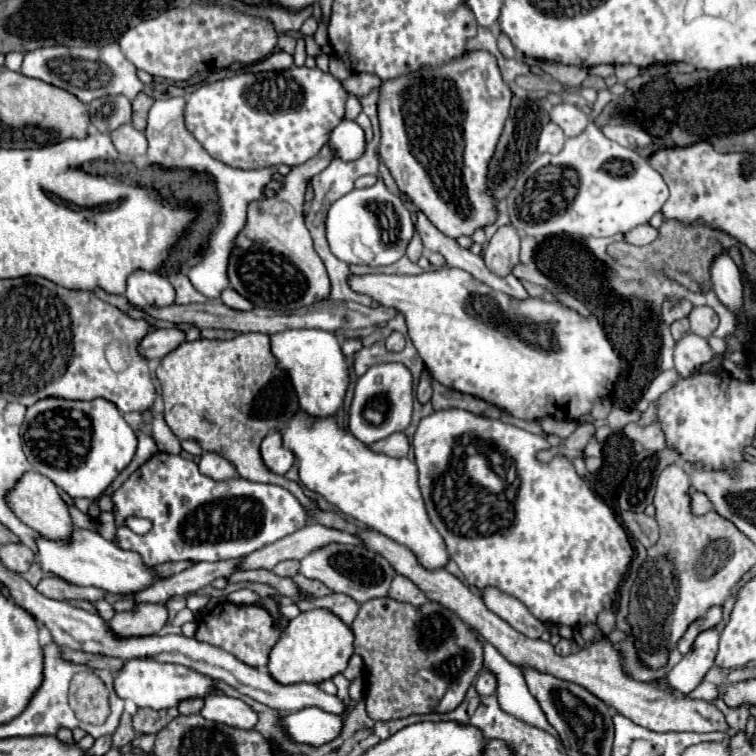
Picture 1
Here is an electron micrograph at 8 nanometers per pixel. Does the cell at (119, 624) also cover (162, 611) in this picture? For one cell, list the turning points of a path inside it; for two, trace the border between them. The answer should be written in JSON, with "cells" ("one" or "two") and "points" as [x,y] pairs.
{"cells":"one","points":[[140,621]]}

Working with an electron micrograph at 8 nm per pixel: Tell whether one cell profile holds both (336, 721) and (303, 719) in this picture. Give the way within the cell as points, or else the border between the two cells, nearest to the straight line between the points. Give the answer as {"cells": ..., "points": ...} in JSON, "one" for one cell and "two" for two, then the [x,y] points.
{"cells":"one","points":[[320,718]]}

